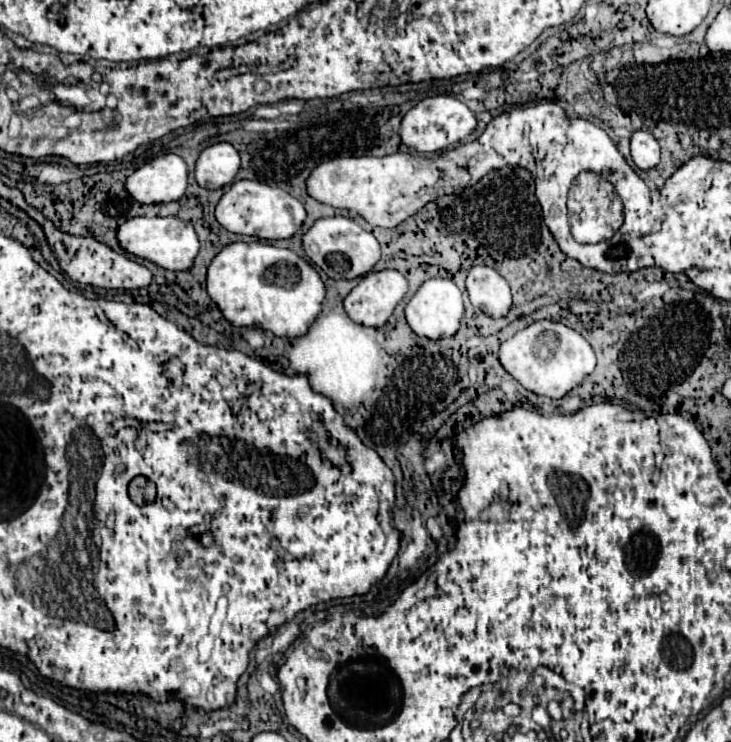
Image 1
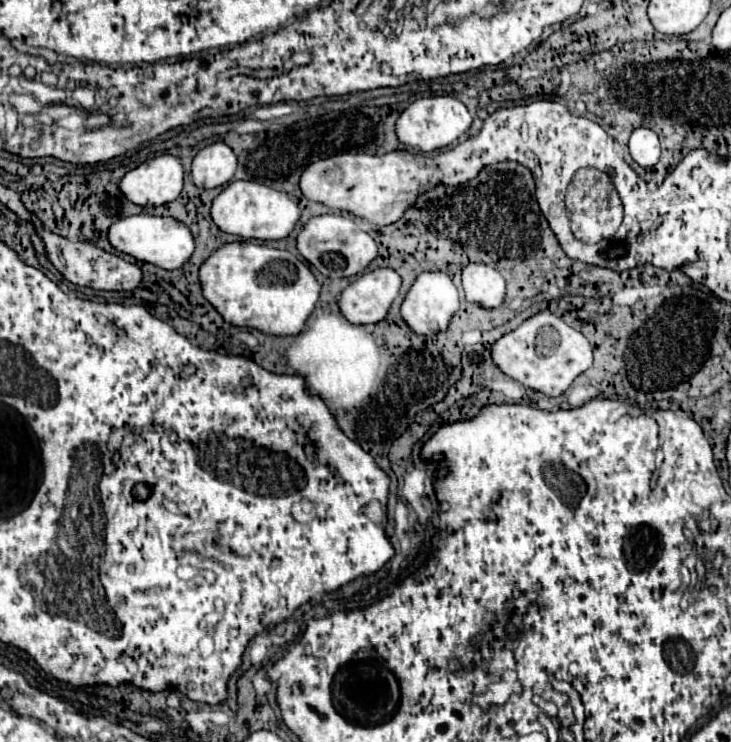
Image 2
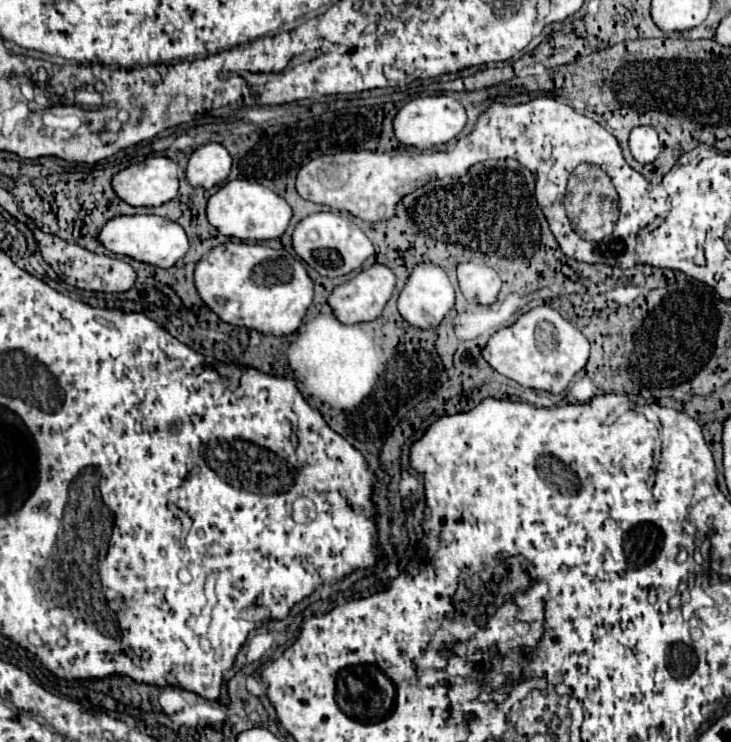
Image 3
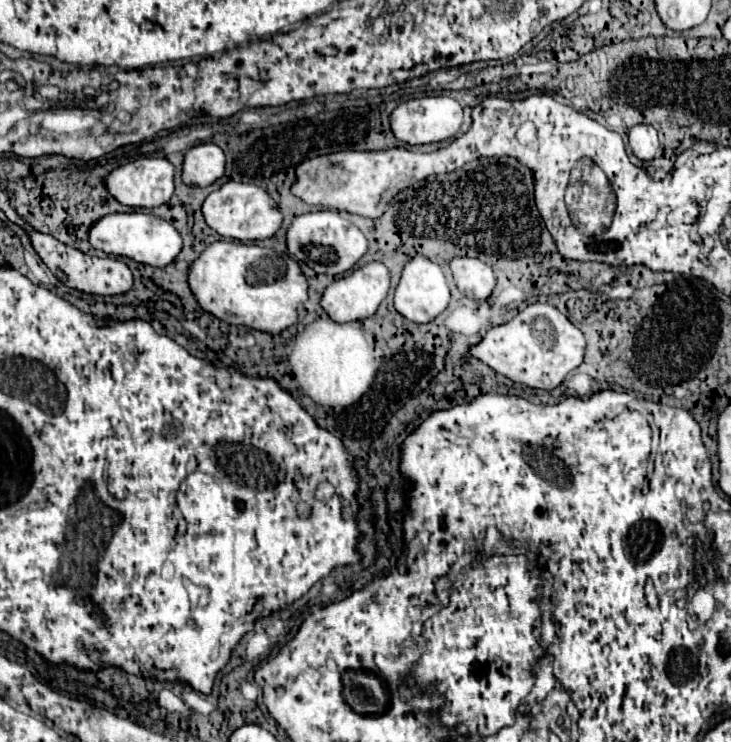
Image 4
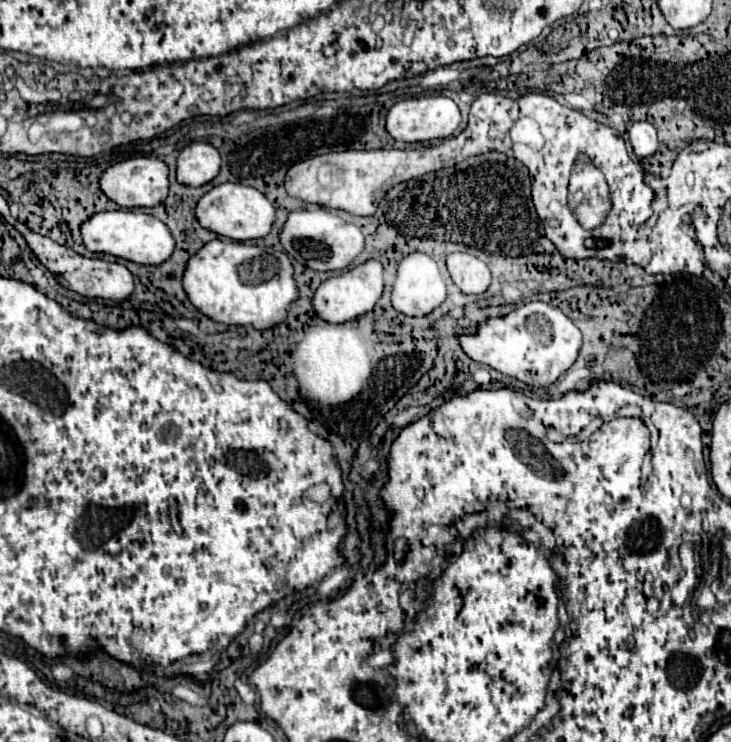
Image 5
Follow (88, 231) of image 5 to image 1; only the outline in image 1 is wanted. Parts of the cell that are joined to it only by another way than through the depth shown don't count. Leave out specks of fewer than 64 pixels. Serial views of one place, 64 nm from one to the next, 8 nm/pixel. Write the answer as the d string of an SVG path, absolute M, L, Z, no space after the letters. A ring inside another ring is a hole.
M136 216L136 218L130 218L118 226L116 238L118 238L118 244L126 252L134 254L136 258L150 260L166 270L188 270L198 254L198 248L200 248L200 242L198 242L194 228L190 224L186 224L184 220L174 218L174 216L166 216L166 218Z

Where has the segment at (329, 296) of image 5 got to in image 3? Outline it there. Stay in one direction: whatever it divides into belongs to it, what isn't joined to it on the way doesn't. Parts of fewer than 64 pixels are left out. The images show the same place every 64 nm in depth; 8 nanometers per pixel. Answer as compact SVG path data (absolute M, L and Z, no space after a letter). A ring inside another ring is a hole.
M372 264L370 268L356 274L352 280L336 286L328 296L328 306L332 308L334 316L342 324L368 322L368 320L374 320L374 318L378 318L382 314L384 304L388 302L388 298L394 292L394 284L396 284L396 278L394 278L390 268L386 268L384 264Z

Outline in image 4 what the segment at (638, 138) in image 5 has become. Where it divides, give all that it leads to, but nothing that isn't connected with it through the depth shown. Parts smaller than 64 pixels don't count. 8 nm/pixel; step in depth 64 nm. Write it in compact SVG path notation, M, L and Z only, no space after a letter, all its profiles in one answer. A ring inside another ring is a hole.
M638 124L630 128L630 146L636 158L652 160L658 150L658 134L650 124Z

